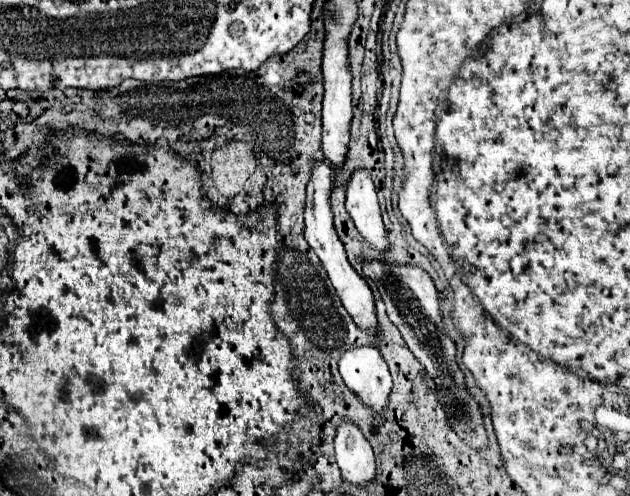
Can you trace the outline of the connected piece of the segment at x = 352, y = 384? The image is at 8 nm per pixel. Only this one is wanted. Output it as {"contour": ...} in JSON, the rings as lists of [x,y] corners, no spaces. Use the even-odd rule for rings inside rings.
{"contour":[[[375,346],[347,350],[339,360],[339,372],[345,386],[371,408],[373,416],[381,416],[387,410],[393,382],[385,360]]]}

